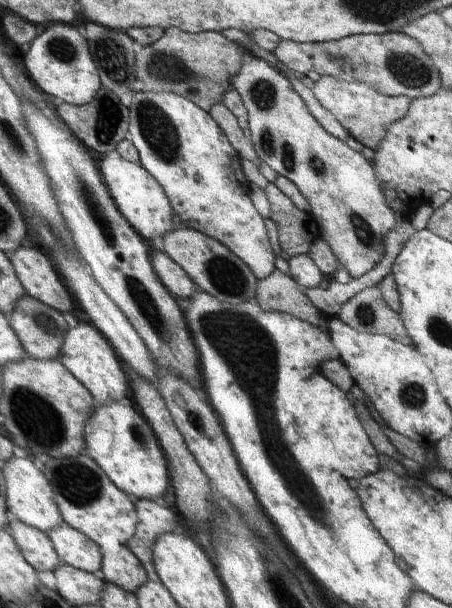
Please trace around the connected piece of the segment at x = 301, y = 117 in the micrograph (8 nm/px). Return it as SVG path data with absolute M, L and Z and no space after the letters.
M248 53L242 58L242 68L232 78L232 88L238 91L247 110L251 142L261 161L298 187L302 196L308 200L318 227L324 228L320 237L328 243L348 274L354 279L370 272L386 254L384 238L396 226L396 214L386 204L383 189L376 180L369 159L328 134L308 112L304 100L292 88L290 81L257 56Z

